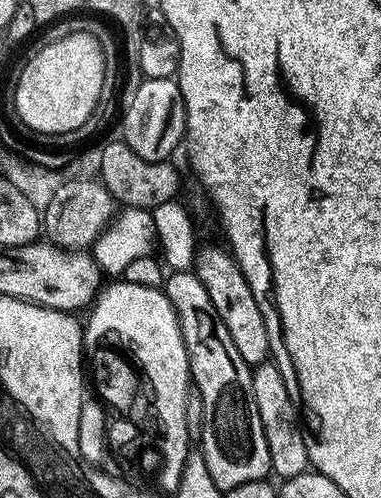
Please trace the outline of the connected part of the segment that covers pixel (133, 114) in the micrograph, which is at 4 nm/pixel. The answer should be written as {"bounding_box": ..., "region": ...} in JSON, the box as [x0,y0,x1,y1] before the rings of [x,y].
{"bounding_box":[121,77,186,161],"region":[[[148,77],[141,83],[143,85],[131,95],[130,102],[126,105],[126,114],[122,117],[121,140],[125,141],[128,147],[132,147],[132,151],[136,151],[136,155],[140,155],[140,159],[170,161],[173,153],[180,149],[186,135],[186,108],[182,92],[174,77],[168,79]]]}

